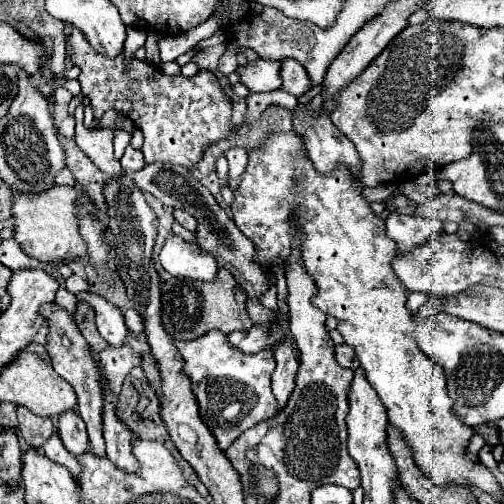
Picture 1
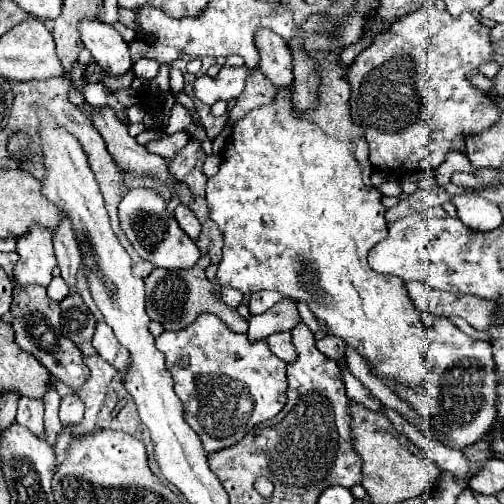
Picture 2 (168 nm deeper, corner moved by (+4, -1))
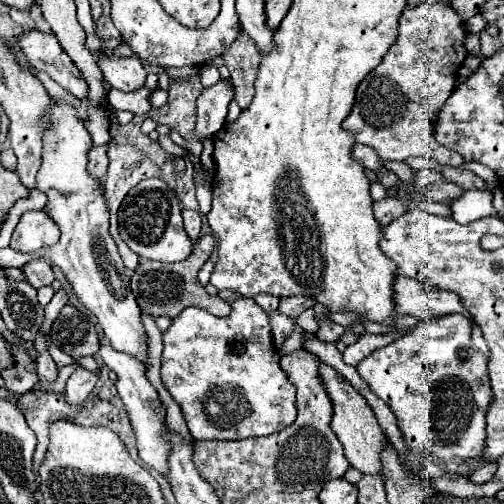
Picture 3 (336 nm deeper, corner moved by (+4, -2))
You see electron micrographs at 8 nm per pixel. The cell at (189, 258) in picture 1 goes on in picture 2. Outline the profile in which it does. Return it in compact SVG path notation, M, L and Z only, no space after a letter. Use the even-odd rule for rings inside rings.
M132 188L128 192L128 196L124 196L124 200L120 202L118 218L120 218L120 226L126 234L126 238L134 246L134 250L144 260L152 262L154 266L172 268L172 270L192 268L192 264L196 264L196 260L202 256L196 242L180 228L174 214L170 214L166 210L164 196L152 188Z

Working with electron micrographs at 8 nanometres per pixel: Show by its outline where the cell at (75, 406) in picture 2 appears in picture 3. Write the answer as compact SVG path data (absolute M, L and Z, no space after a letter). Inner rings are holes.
M80 367L66 383L66 391L64 391L64 401L72 407L82 407L82 403L86 401L86 397L90 395L90 391L94 389L98 381L96 373L86 371L84 367Z

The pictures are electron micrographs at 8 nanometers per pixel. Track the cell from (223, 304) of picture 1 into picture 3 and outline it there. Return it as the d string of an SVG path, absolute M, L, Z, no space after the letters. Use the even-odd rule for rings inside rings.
M204 235L194 243L194 251L186 261L180 263L160 263L160 261L140 261L138 269L132 275L132 293L142 309L142 313L148 313L152 317L178 317L186 307L200 307L216 317L226 317L230 313L230 303L222 301L220 297L212 297L206 293L204 285L198 283L198 271L200 267L210 259L214 251L216 239L212 235Z

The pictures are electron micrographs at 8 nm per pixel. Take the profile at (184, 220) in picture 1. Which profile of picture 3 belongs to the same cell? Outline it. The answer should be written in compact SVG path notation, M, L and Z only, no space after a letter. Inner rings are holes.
M182 209L182 217L184 217L184 229L186 229L188 237L190 237L192 241L198 241L198 237L200 237L200 229L202 229L200 215L198 215L196 211Z

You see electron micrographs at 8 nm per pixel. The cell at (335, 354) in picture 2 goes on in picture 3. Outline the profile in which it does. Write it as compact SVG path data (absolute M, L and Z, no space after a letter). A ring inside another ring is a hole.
M324 323L324 325L320 325L320 329L316 333L316 337L320 341L324 341L324 343L334 343L342 335L344 335L344 327L342 325L336 325L336 323Z

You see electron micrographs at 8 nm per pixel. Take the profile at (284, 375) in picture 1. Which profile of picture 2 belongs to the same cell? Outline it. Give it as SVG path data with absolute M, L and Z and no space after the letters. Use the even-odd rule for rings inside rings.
M278 332L268 336L268 346L270 350L282 358L286 364L290 364L292 360L296 360L296 350L292 348L292 340L290 340L290 332Z

